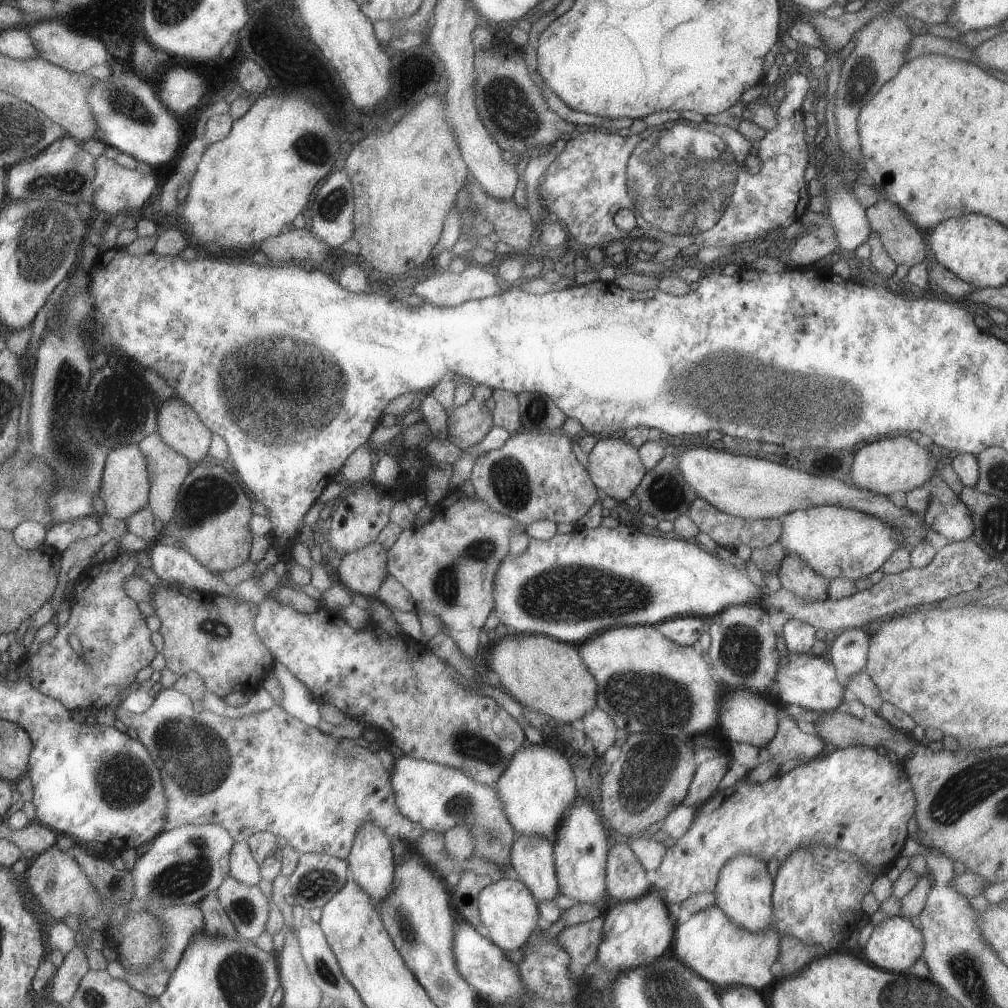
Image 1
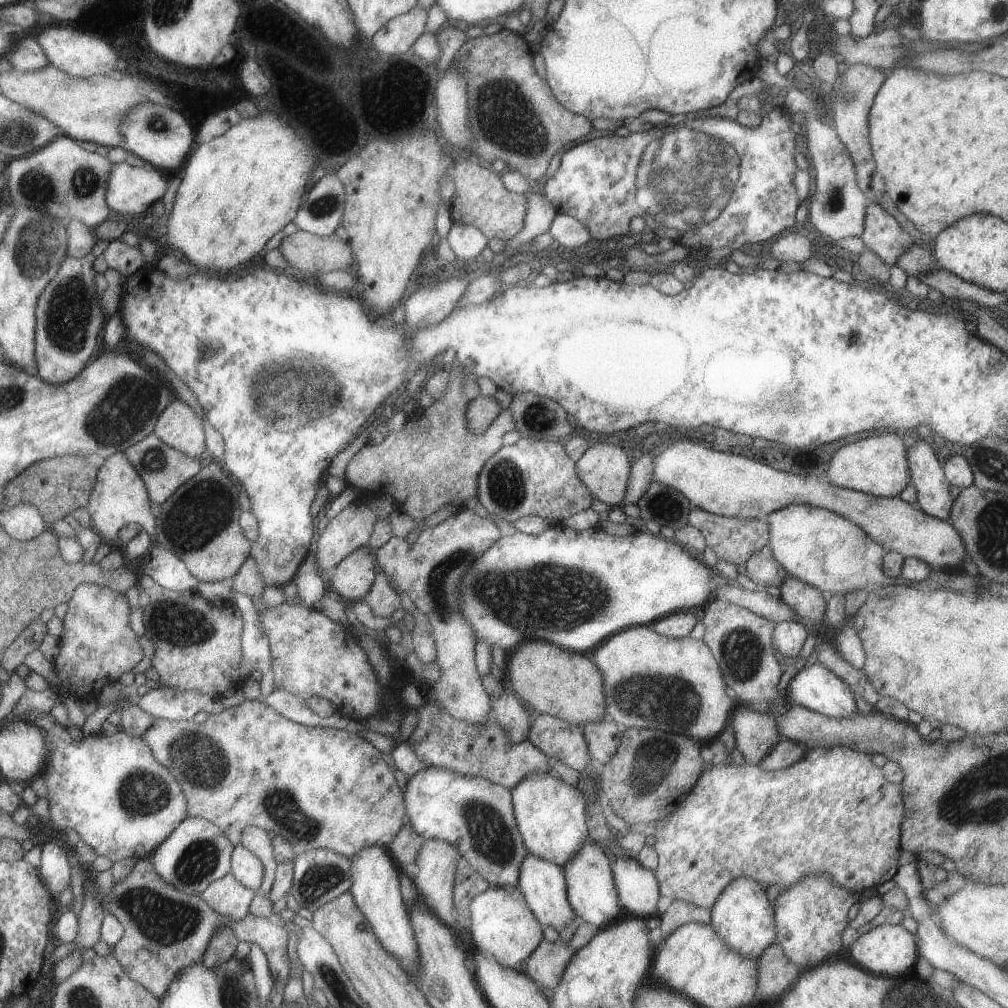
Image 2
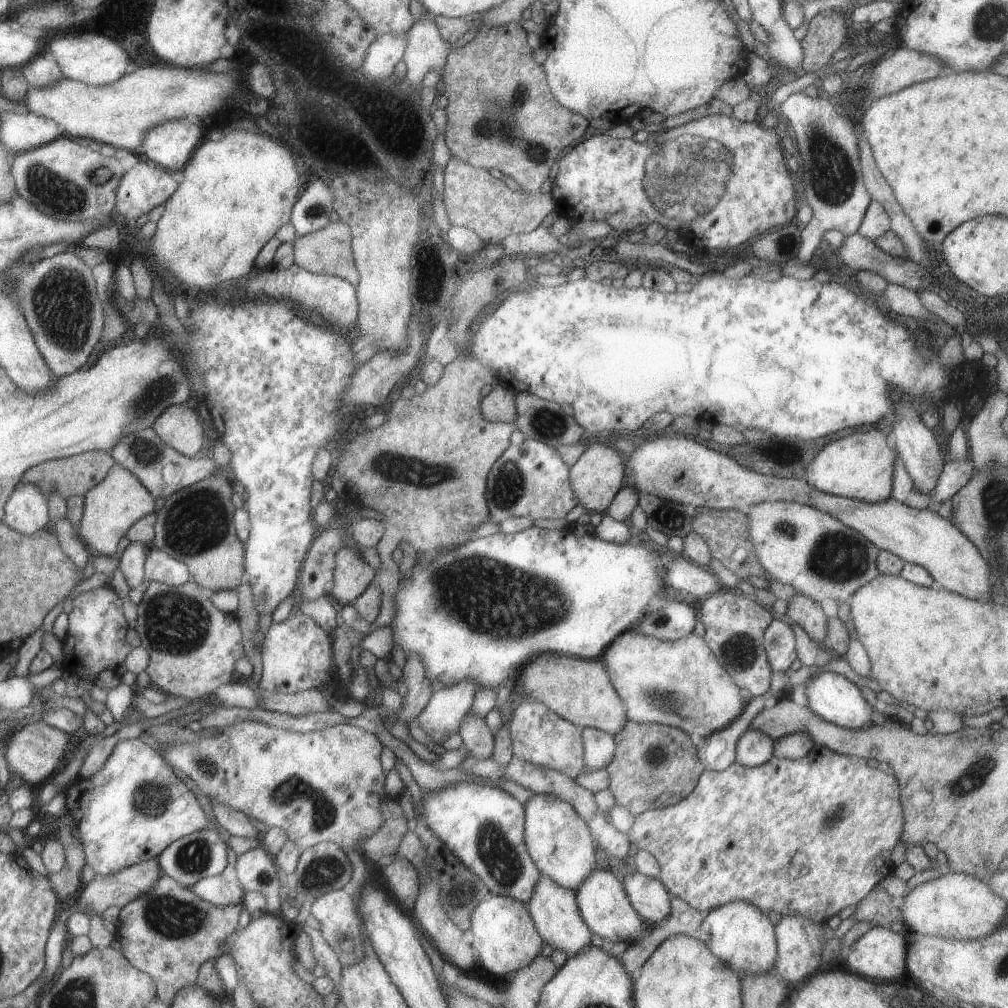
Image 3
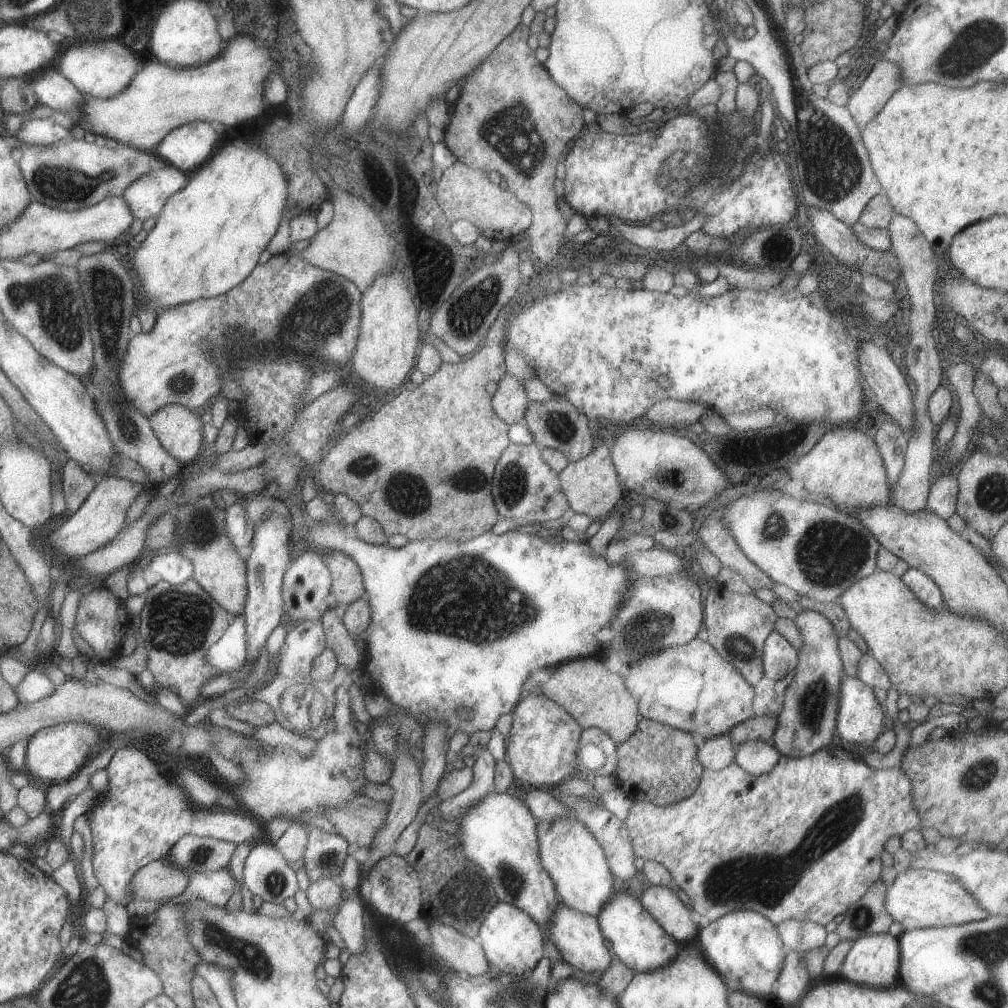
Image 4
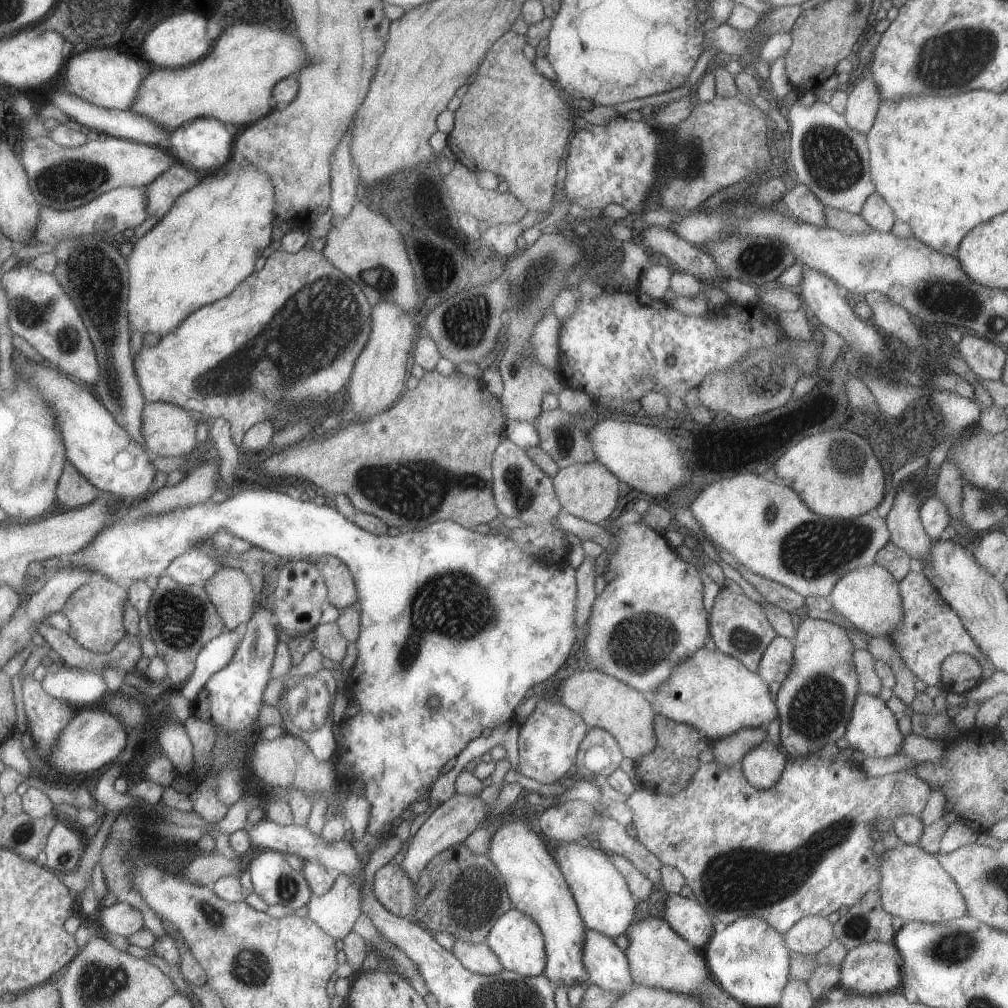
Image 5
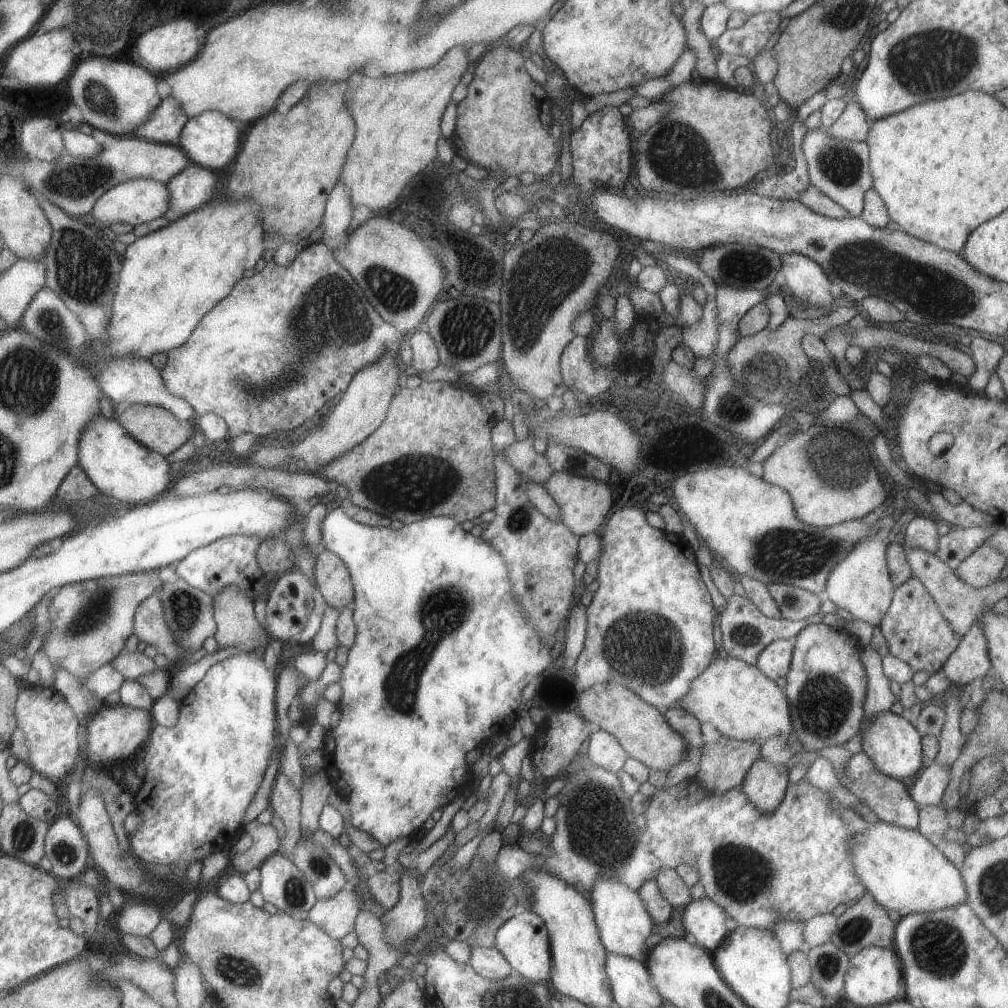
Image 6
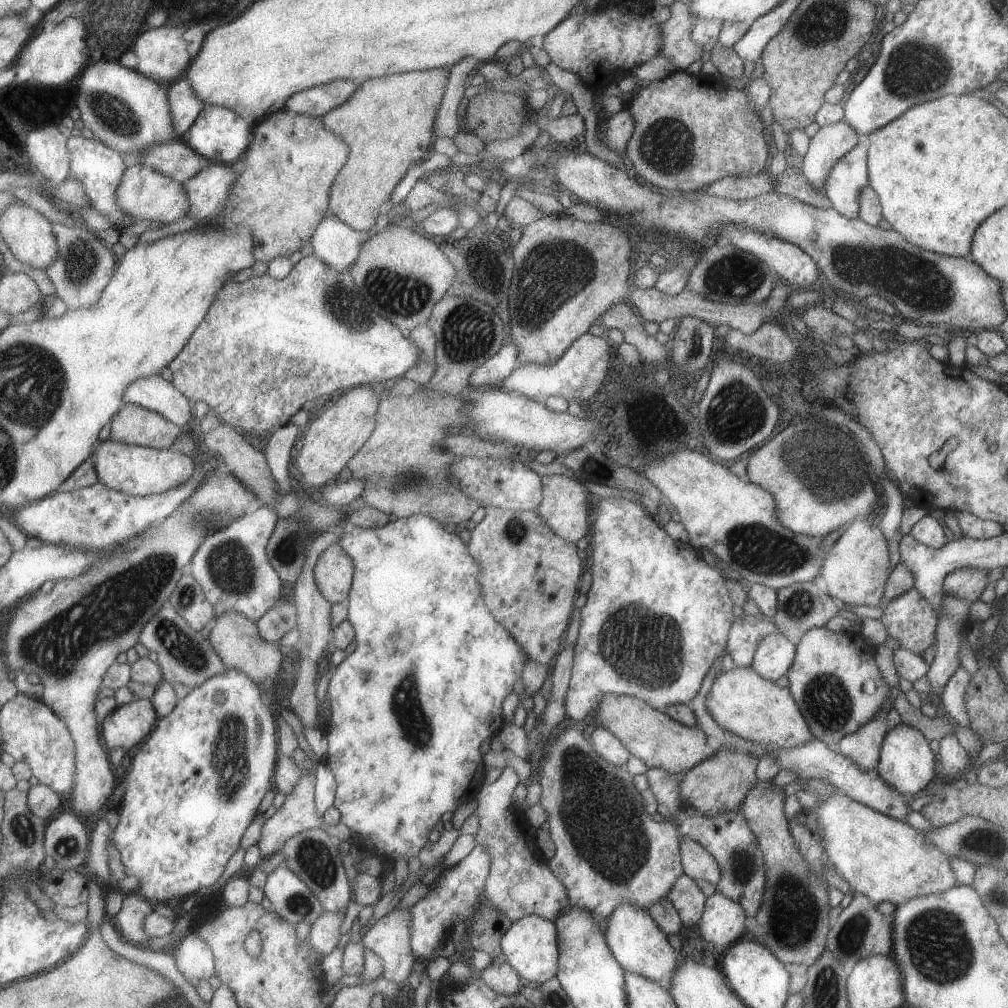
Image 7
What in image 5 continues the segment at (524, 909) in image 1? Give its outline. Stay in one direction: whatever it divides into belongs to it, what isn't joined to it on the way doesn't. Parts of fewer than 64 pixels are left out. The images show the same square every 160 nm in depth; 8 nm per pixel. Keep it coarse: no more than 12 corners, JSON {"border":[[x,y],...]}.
{"border":[[513,906],[496,918],[485,944],[503,970],[543,973],[543,935]]}

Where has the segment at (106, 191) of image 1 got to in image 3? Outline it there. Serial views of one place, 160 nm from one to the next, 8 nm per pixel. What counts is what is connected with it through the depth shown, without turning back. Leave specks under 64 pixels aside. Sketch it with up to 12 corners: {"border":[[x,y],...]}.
{"border":[[147,161],[128,166],[113,213],[132,223],[177,188],[173,174]]}

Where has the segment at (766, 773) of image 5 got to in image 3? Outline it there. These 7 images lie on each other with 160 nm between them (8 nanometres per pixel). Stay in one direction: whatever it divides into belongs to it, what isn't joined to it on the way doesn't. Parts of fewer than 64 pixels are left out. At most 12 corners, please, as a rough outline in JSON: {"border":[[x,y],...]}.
{"border":[[747,728],[734,762],[756,767],[773,757],[773,740]]}

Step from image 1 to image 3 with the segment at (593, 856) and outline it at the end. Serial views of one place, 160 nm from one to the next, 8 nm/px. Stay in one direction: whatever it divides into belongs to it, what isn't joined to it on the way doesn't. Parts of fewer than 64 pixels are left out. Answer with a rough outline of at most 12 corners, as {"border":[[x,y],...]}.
{"border":[[593,867],[574,890],[589,932],[628,944],[650,927],[619,880]]}

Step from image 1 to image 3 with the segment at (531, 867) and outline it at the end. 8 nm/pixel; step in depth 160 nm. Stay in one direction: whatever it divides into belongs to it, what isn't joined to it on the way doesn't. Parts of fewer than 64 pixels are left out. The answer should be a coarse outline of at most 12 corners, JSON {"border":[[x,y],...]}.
{"border":[[539,873],[525,904],[567,957],[590,944],[574,891]]}

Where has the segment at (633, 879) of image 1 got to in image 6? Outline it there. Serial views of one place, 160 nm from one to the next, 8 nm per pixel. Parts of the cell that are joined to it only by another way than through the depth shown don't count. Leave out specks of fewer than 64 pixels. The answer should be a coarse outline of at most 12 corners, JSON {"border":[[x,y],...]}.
{"border":[[709,897],[683,907],[687,937],[707,951],[726,935],[726,915]]}

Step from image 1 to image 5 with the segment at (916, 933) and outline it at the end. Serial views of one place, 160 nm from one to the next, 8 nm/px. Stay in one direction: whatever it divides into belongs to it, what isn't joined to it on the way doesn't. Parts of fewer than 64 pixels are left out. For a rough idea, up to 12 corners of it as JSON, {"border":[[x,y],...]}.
{"border":[[894,943],[846,951],[839,990],[871,995],[901,986]]}

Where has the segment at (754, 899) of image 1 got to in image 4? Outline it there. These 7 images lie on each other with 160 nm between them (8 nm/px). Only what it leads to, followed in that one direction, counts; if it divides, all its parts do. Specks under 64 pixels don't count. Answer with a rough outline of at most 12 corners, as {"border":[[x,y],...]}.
{"border":[[749,909],[699,928],[730,987],[771,1000],[786,948]]}

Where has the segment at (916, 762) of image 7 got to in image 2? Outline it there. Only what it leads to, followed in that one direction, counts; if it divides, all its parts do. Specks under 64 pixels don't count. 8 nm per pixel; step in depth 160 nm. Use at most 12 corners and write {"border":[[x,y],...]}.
{"border":[[819,661],[786,685],[789,704],[833,718],[857,712],[851,689]]}

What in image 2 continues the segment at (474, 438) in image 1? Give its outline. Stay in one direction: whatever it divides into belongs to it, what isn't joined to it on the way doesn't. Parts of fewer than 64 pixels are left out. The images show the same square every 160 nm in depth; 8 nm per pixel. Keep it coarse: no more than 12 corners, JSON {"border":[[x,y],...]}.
{"border":[[479,395],[465,407],[469,432],[479,436],[502,411],[495,398]]}

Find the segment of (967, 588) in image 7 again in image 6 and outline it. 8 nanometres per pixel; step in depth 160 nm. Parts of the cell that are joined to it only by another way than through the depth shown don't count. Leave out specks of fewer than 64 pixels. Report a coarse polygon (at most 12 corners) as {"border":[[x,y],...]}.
{"border":[[983,543],[958,564],[964,583],[979,588],[998,579],[1006,556]]}

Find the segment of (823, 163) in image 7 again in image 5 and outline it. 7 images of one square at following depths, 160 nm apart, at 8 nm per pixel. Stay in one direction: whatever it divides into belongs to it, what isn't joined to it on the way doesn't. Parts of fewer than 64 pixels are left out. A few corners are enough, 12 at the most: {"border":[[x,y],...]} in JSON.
{"border":[[872,78],[849,92],[844,117],[857,132],[871,126],[882,98]]}

